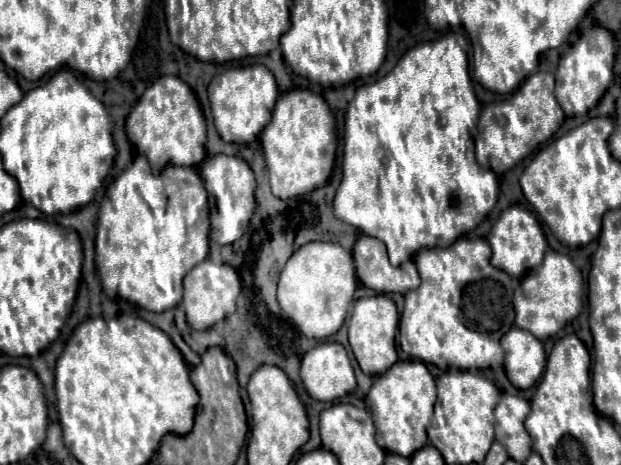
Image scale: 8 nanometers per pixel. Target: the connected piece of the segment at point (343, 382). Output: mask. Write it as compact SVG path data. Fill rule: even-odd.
M320 343L302 357L300 377L316 401L332 401L356 389L356 377L346 349L340 343Z

